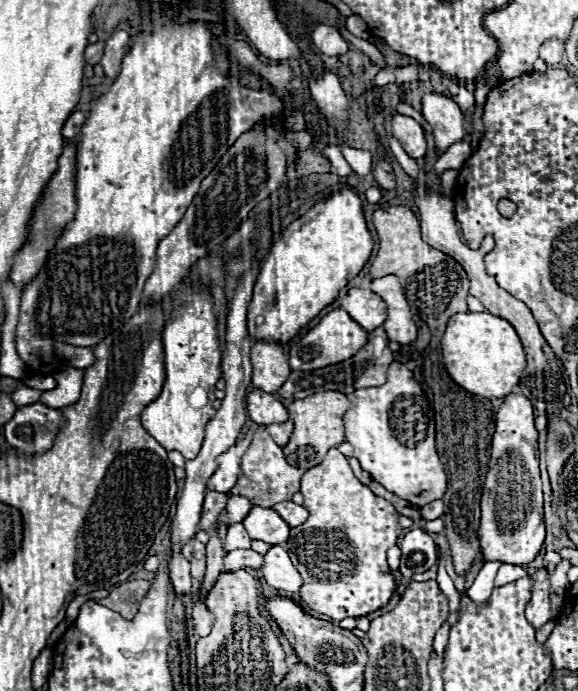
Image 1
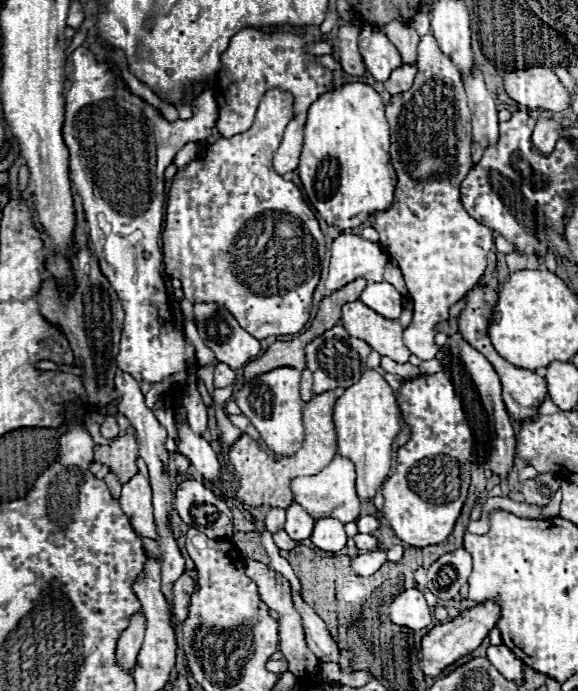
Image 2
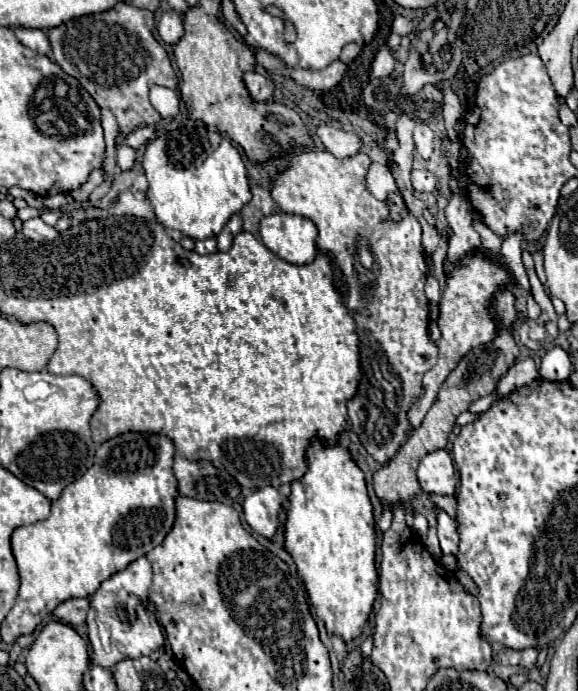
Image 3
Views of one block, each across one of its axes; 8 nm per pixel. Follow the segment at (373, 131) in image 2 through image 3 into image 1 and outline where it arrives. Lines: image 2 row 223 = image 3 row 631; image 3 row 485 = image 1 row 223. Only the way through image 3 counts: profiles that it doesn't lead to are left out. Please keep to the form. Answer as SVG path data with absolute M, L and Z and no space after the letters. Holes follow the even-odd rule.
M342 190L328 200L316 202L304 216L294 220L282 234L280 240L270 248L270 254L260 266L254 296L248 308L248 334L254 342L276 342L280 346L288 344L300 328L304 328L312 318L318 316L322 308L338 298L338 292L364 268L372 252L372 236L366 228L362 214L362 204L356 192Z

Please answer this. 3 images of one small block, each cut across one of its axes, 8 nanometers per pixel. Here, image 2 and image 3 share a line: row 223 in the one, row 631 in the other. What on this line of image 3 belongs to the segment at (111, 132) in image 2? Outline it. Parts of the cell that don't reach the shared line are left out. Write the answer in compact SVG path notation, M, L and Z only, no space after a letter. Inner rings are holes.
M142 556L122 572L116 572L108 580L104 580L98 592L90 598L86 624L88 639L94 653L93 664L102 668L112 668L120 660L150 656L154 650L162 648L164 644L162 628L156 620L156 614L146 608L150 584L152 584L152 566Z

